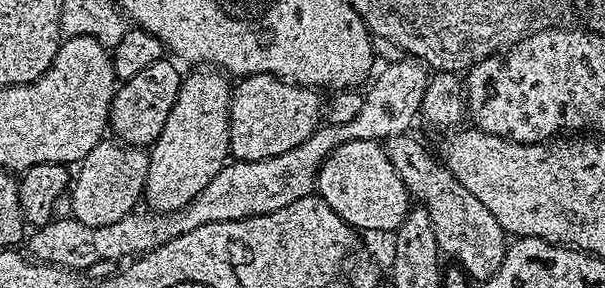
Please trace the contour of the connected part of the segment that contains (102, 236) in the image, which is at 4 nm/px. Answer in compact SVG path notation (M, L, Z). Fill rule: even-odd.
M416 58L401 59L405 60L397 60L394 64L387 65L381 73L376 73L377 81L375 76L368 85L370 88L369 92L364 93L363 107L356 118L351 118L351 122L320 125L306 142L301 142L299 146L273 159L253 163L226 163L219 174L185 208L177 208L171 212L137 210L125 215L118 222L99 227L89 227L72 216L55 218L34 231L36 233L29 242L29 248L27 247L28 253L42 263L51 263L77 272L81 269L81 272L85 272L96 262L120 261L150 252L151 249L165 245L172 238L187 234L198 226L262 216L273 213L301 197L312 195L322 162L339 145L355 140L384 142L395 134L414 127L413 119L418 119L431 72Z

